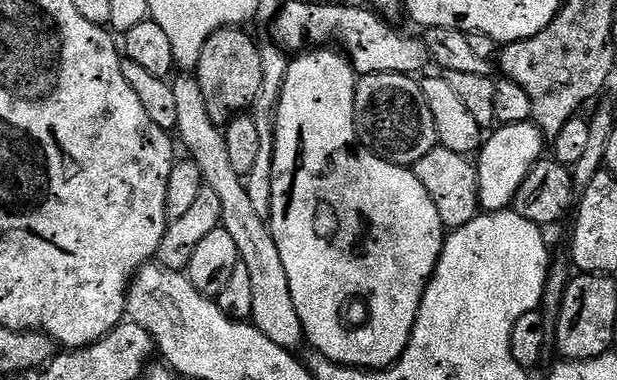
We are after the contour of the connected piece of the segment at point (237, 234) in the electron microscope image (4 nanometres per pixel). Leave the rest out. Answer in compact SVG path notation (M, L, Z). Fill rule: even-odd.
M178 77L172 82L176 92L176 134L180 142L182 137L182 142L190 153L187 155L200 168L203 183L210 186L212 192L216 192L216 196L220 198L221 229L226 230L232 240L236 240L238 257L244 268L248 268L248 277L252 280L252 324L260 332L264 332L264 336L268 336L272 344L287 348L303 345L300 316L296 316L296 304L292 304L292 288L288 288L288 272L284 272L280 248L276 248L276 240L270 234L267 219L256 216L256 208L252 208L243 175L237 174L228 160L225 133L208 116L197 77Z

